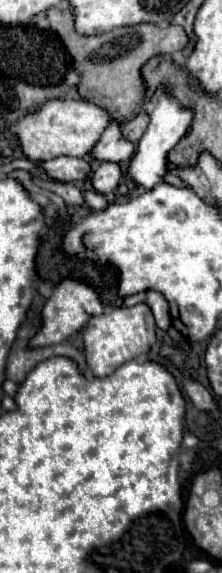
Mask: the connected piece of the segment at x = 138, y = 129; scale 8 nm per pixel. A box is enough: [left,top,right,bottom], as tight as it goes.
[121,111,149,143]

